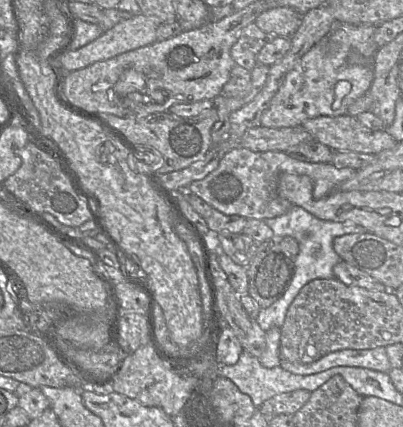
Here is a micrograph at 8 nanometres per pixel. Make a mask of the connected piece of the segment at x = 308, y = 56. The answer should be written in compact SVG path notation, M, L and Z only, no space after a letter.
M334 22L329 32L322 37L285 75L278 91L261 116L261 125L269 128L294 127L305 120L318 116L340 116L356 99L367 94L373 79L373 58L378 50L374 40L375 25L352 25Z

